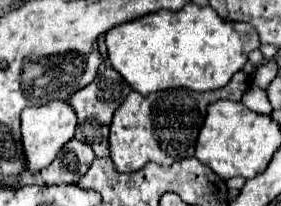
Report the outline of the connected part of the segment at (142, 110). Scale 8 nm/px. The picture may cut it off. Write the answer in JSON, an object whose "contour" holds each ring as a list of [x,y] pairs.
{"contour":[[[236,72],[236,76],[224,88],[210,92],[192,92],[186,88],[174,92],[158,92],[150,96],[130,92],[130,96],[114,112],[110,124],[108,141],[112,162],[120,172],[136,172],[148,162],[172,166],[178,160],[192,158],[198,132],[204,124],[206,106],[224,98],[238,102],[248,84],[248,74]]]}

